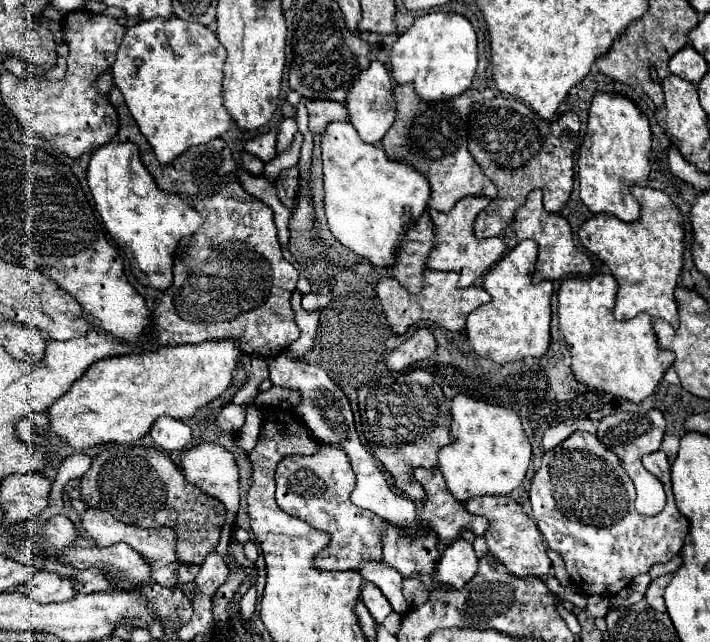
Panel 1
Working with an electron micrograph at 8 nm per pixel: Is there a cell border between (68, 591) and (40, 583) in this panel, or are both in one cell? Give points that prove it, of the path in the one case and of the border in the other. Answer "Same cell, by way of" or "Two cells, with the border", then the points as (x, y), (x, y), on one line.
Same cell, by way of (46, 597)

